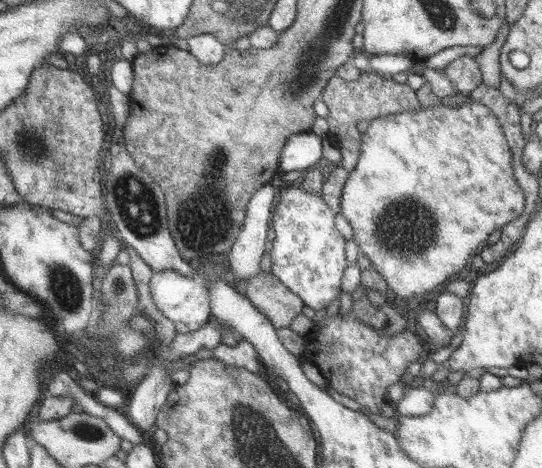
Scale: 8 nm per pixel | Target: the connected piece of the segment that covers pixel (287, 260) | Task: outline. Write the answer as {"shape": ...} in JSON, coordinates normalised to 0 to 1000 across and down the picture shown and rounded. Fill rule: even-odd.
{"shape":[[[546,391],[513,410],[500,470],[507,502],[496,538],[504,585],[528,613],[548,624],[565,654],[590,667],[625,635],[627,600],[638,575],[638,511],[616,485],[613,444],[590,412],[563,408]]]}

